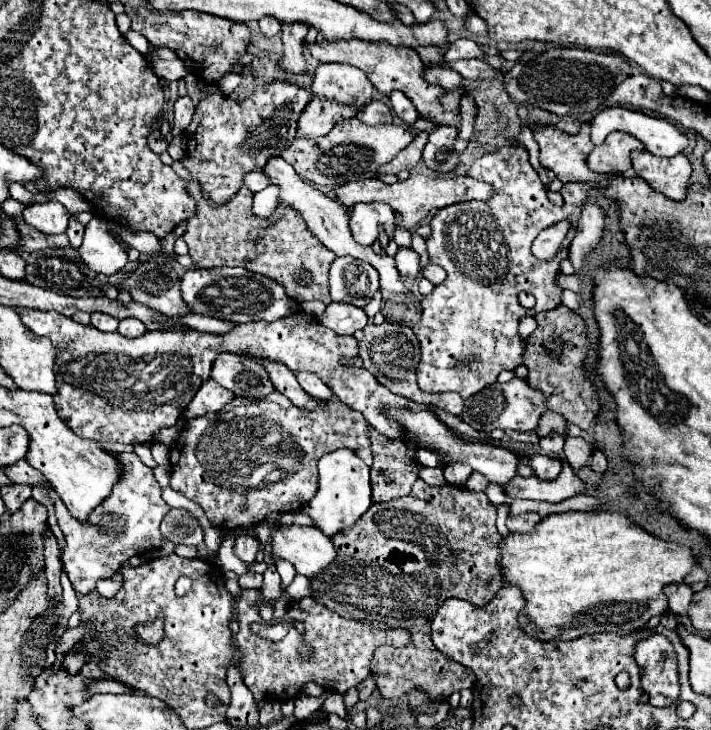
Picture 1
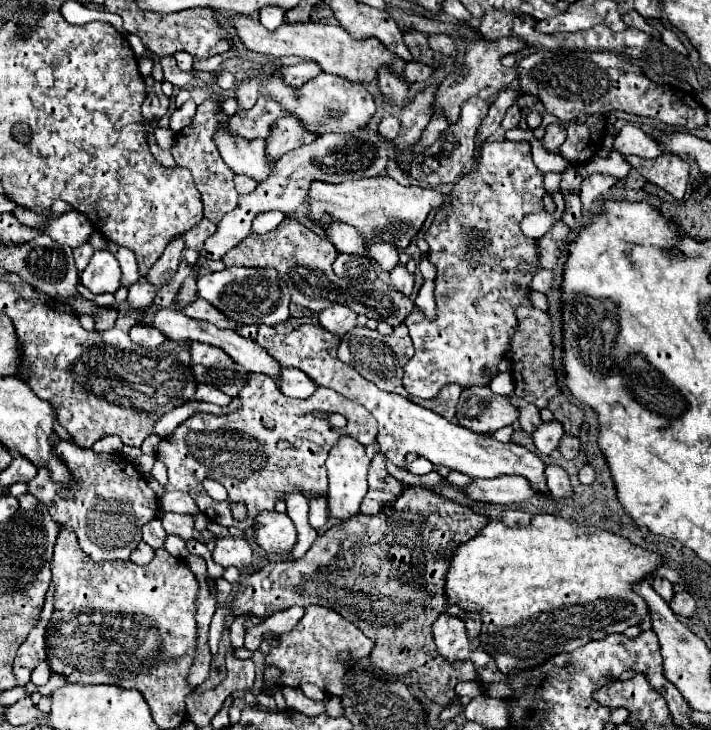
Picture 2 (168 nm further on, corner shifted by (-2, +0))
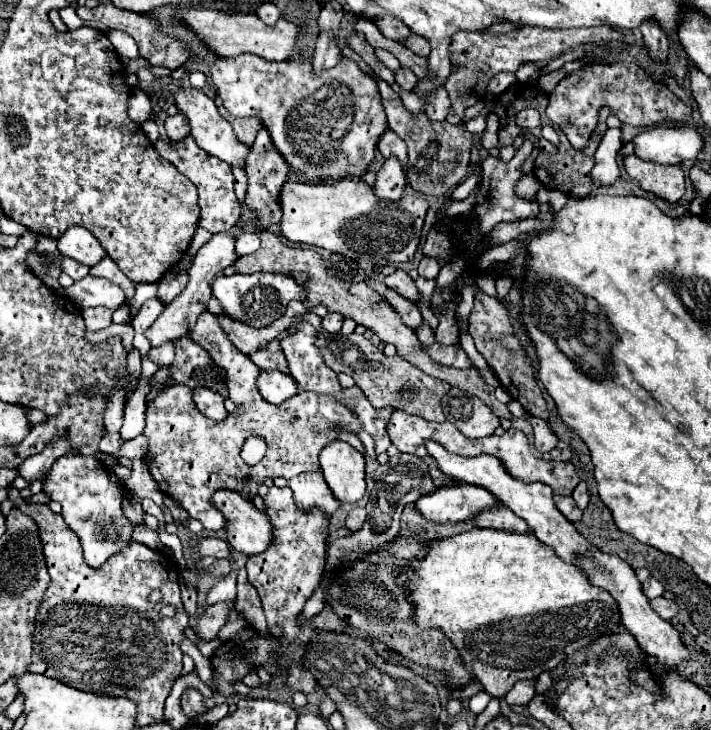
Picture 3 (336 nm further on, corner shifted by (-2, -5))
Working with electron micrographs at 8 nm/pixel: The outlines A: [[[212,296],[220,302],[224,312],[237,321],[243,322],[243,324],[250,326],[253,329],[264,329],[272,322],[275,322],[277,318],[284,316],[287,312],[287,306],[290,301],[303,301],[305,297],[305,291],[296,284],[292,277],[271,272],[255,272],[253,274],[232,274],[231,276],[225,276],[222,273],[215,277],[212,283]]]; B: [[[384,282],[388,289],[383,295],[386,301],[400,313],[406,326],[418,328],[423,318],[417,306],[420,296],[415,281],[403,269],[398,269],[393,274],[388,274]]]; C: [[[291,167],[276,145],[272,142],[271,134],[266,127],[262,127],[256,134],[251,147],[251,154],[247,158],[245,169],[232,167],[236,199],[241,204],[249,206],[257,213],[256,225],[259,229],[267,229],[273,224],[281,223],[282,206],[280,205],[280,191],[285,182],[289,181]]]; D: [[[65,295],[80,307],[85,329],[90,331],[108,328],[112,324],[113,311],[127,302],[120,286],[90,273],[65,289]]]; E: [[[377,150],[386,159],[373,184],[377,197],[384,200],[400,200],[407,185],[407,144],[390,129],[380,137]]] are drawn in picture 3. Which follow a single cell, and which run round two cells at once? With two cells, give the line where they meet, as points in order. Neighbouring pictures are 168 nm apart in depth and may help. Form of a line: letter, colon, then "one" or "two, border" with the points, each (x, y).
A: one
B: two, border (387, 288), (395, 289), (416, 303)
C: two, border (245, 169), (246, 193), (243, 203)
D: two, border (81, 309), (91, 306), (104, 306), (113, 310)
E: two, border (386, 159), (394, 155), (406, 171)

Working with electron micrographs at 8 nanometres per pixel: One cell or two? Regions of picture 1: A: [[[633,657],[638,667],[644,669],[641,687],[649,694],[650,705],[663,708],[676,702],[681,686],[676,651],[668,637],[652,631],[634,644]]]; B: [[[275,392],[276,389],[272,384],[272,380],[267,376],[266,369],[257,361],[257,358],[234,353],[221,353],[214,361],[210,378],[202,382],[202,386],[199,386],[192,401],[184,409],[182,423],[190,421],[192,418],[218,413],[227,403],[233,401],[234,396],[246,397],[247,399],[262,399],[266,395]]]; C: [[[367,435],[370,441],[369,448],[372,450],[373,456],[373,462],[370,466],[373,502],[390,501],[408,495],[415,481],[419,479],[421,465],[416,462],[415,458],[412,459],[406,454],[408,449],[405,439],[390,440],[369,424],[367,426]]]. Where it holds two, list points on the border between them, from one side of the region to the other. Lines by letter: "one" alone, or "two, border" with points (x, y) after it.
A: one
B: two, border (210, 378), (213, 378), (234, 395)
C: one

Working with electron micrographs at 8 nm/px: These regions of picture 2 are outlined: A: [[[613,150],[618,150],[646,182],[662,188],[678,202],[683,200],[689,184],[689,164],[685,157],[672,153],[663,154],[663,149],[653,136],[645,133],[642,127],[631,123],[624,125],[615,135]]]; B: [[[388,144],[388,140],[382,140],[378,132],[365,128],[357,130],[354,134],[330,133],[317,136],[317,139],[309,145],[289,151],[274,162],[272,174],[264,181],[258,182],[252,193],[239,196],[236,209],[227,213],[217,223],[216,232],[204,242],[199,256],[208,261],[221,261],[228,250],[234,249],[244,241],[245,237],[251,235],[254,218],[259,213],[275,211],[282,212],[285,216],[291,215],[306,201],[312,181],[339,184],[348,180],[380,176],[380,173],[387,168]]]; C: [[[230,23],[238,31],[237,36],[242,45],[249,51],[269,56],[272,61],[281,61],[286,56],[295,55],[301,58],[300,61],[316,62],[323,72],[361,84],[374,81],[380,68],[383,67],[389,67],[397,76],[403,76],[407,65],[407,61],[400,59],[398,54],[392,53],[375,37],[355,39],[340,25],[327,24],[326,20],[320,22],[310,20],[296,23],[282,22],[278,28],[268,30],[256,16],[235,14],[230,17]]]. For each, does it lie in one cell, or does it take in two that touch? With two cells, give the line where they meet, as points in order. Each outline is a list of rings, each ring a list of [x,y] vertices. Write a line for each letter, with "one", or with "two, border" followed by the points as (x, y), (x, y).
A: two, border (662, 154), (653, 158), (645, 158), (636, 154), (629, 154), (624, 157)
B: one
C: one

